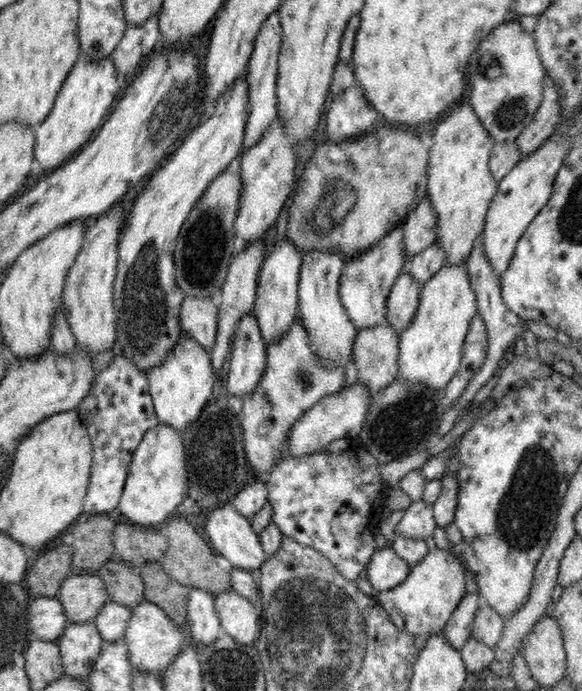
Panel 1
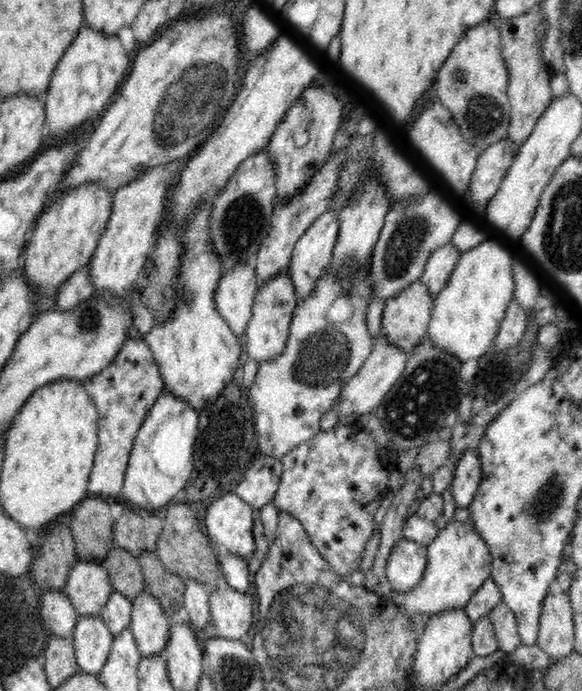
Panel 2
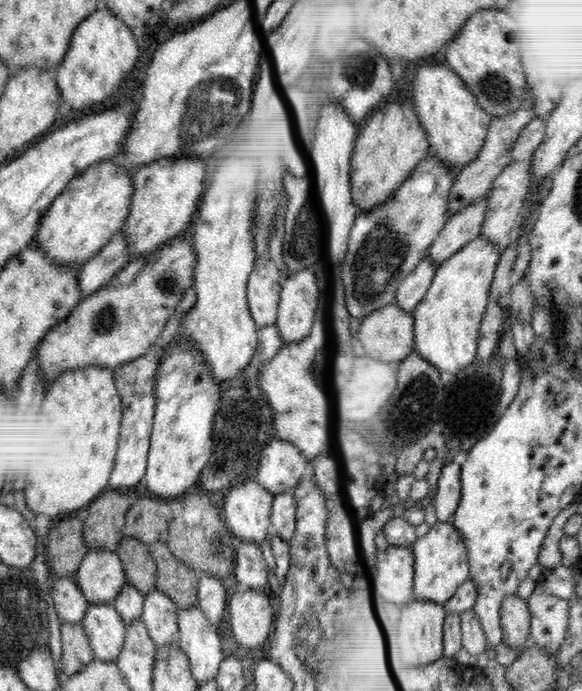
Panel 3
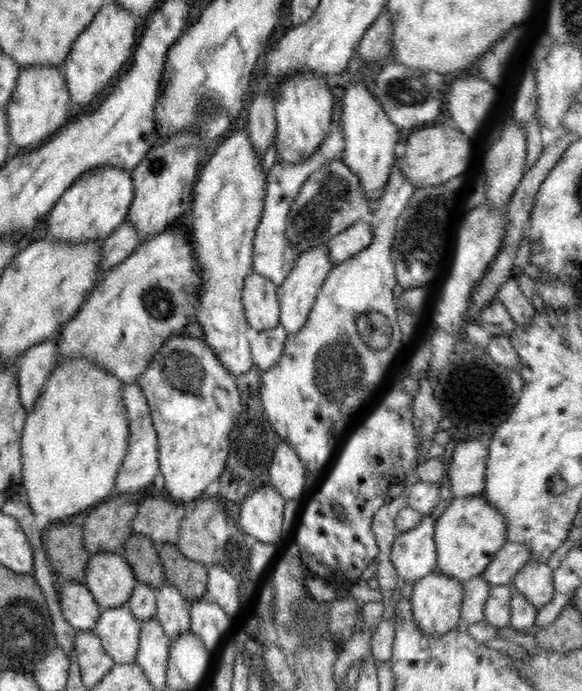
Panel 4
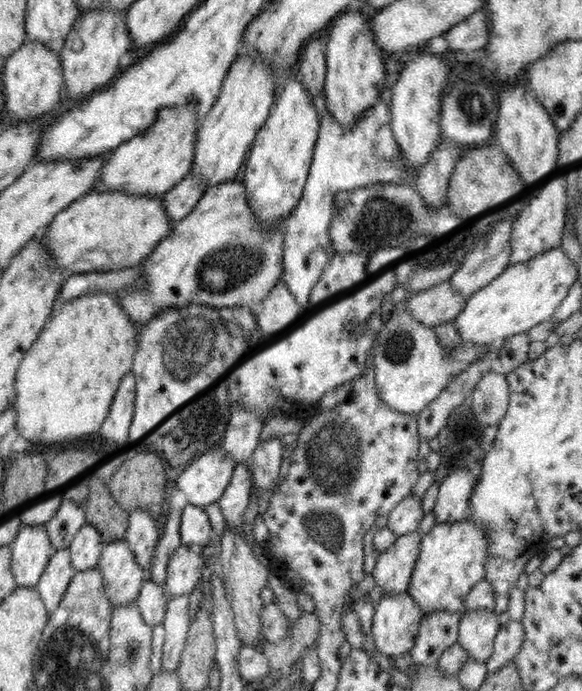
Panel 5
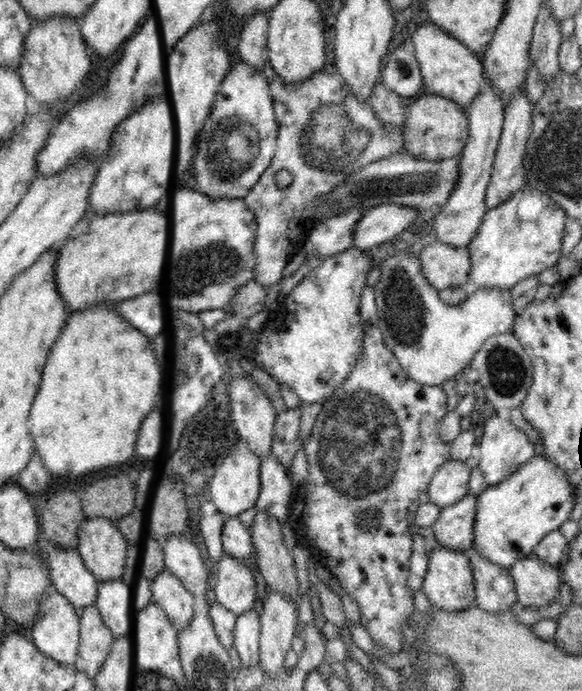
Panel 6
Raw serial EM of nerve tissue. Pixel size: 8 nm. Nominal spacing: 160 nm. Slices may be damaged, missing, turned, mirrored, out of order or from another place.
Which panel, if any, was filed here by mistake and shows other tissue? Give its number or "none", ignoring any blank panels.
none

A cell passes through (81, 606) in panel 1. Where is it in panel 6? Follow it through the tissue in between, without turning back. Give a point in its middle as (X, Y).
(103, 548)

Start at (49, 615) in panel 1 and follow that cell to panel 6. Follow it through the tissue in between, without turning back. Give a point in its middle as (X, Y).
(69, 574)

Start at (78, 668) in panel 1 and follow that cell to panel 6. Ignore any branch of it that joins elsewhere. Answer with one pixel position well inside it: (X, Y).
(118, 605)

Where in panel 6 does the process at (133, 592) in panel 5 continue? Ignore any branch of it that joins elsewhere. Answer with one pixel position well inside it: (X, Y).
(169, 593)

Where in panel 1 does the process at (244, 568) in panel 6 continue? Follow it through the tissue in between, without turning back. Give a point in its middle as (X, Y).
(240, 618)

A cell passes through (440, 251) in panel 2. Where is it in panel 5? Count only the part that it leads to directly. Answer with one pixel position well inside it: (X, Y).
(494, 253)

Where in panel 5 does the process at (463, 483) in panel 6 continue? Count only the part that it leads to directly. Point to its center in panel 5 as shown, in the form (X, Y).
(407, 517)

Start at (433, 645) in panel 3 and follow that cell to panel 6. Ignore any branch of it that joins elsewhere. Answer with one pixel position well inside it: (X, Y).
(450, 583)

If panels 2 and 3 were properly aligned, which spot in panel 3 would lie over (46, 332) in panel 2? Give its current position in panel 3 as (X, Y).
(54, 336)

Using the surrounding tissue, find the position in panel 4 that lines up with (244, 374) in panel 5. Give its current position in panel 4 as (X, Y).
(281, 396)

